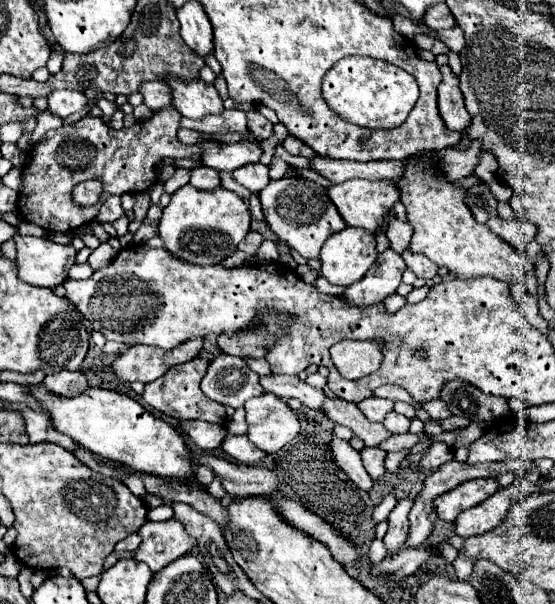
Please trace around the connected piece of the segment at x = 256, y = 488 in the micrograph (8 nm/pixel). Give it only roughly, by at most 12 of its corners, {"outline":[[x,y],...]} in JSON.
{"outline":[[200,454],[230,496],[276,494],[278,476],[268,468]]}

